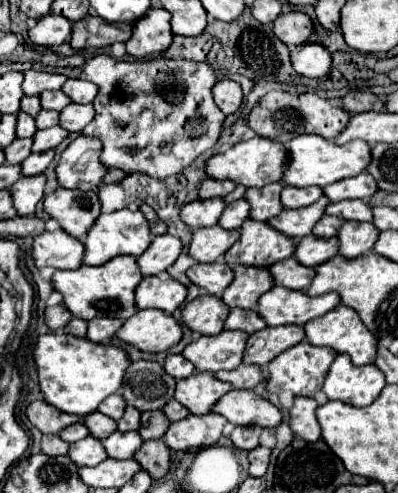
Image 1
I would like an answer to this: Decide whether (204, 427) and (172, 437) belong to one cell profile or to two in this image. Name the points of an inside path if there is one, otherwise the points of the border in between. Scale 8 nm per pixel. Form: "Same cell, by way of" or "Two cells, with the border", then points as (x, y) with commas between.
Same cell, by way of (173, 429)

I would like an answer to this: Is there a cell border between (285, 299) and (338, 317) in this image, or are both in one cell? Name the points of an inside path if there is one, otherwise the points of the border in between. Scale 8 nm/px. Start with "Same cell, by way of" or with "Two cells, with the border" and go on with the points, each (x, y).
Two cells, with the border (304, 326), (305, 324), (307, 324), (307, 322), (315, 320), (315, 318), (320, 318), (321, 316), (324, 316), (333, 308), (340, 306), (341, 303)

